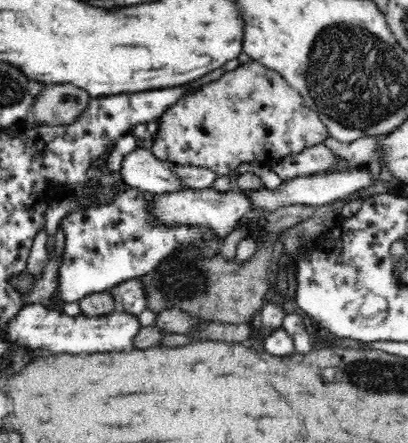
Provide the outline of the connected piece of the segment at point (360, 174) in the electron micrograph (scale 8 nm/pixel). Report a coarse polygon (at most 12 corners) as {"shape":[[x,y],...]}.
{"shape":[[369,169],[299,176],[277,190],[252,190],[267,213],[327,205],[371,186]]}

